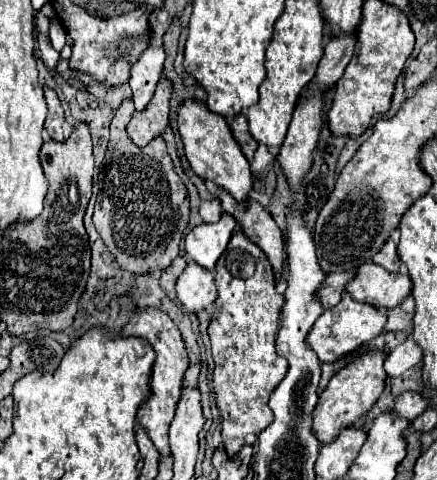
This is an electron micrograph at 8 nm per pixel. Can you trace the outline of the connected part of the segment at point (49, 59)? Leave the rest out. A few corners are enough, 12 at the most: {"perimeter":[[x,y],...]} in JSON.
{"perimeter":[[37,31],[41,59],[49,69],[59,63],[59,53],[49,39]]}

